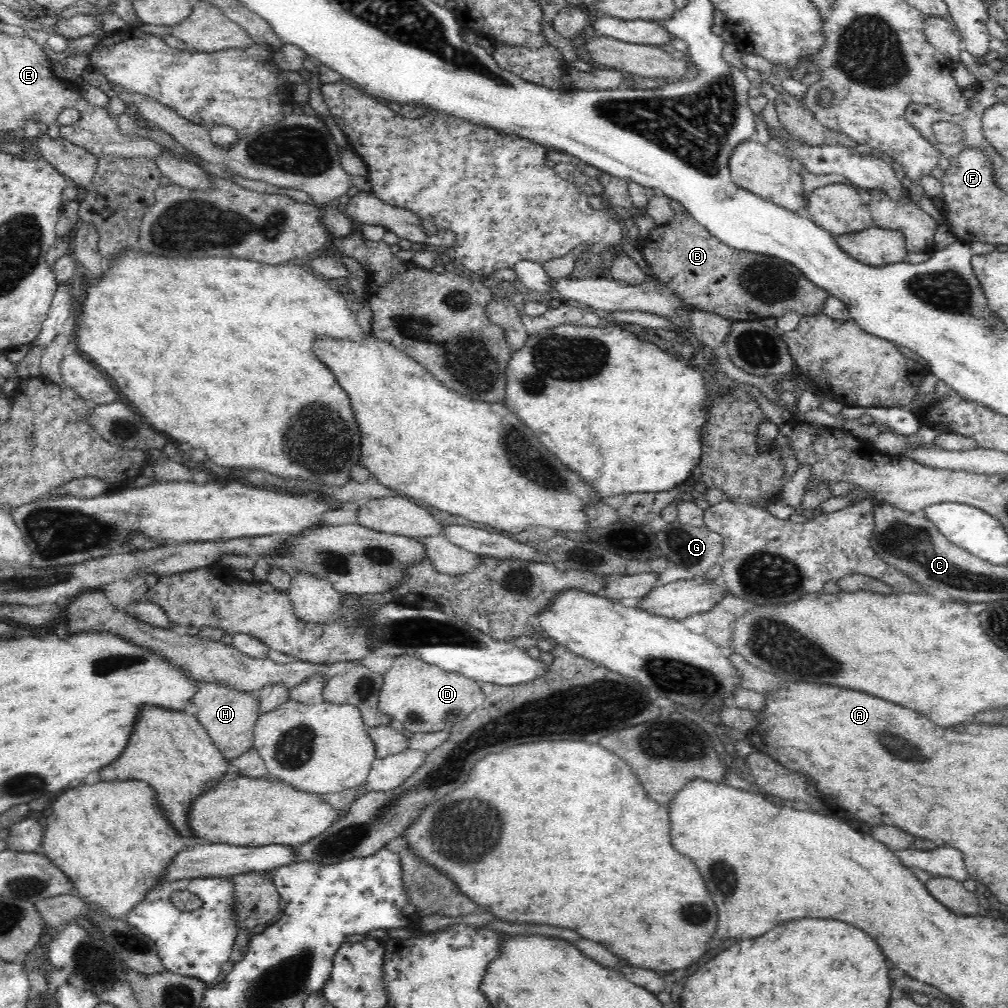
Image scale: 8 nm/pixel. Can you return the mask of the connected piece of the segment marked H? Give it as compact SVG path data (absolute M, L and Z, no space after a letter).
M220 681L205 683L194 696L195 717L206 727L214 744L227 759L242 756L254 746L253 724L260 714L258 691L242 691Z

